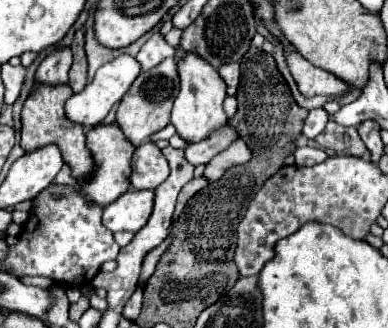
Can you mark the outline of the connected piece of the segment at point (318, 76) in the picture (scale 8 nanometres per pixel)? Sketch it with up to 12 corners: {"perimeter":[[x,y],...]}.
{"perimeter":[[286,46],[288,68],[306,96],[338,96],[348,84]]}

